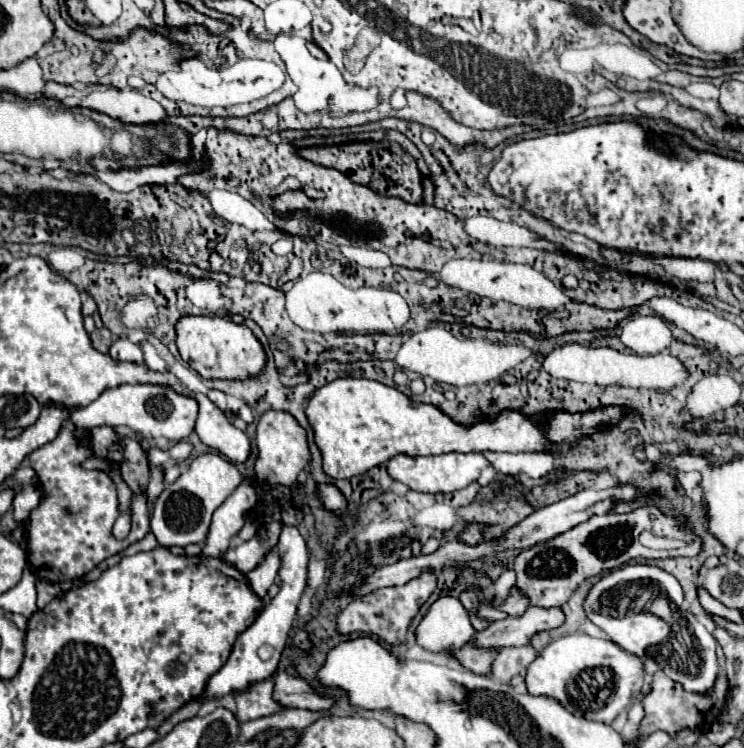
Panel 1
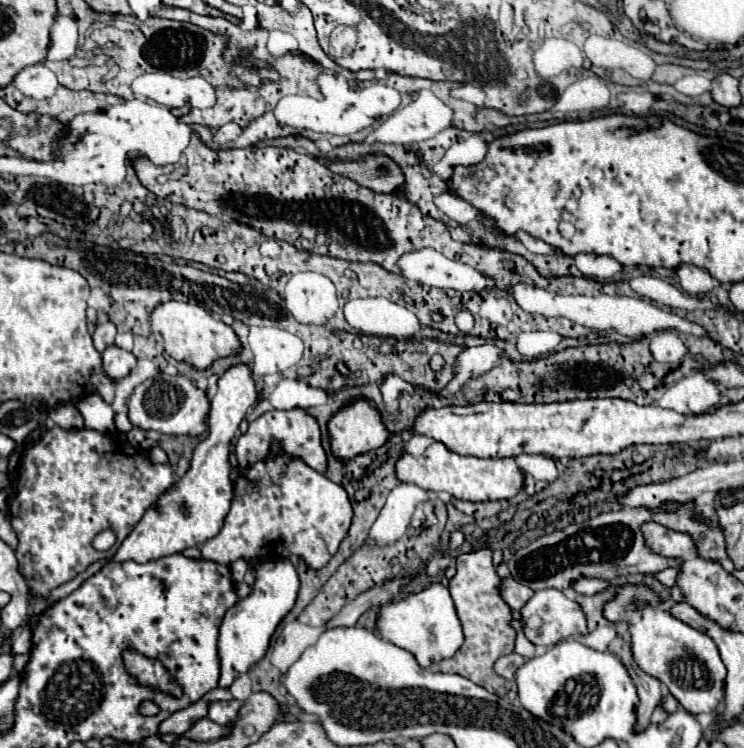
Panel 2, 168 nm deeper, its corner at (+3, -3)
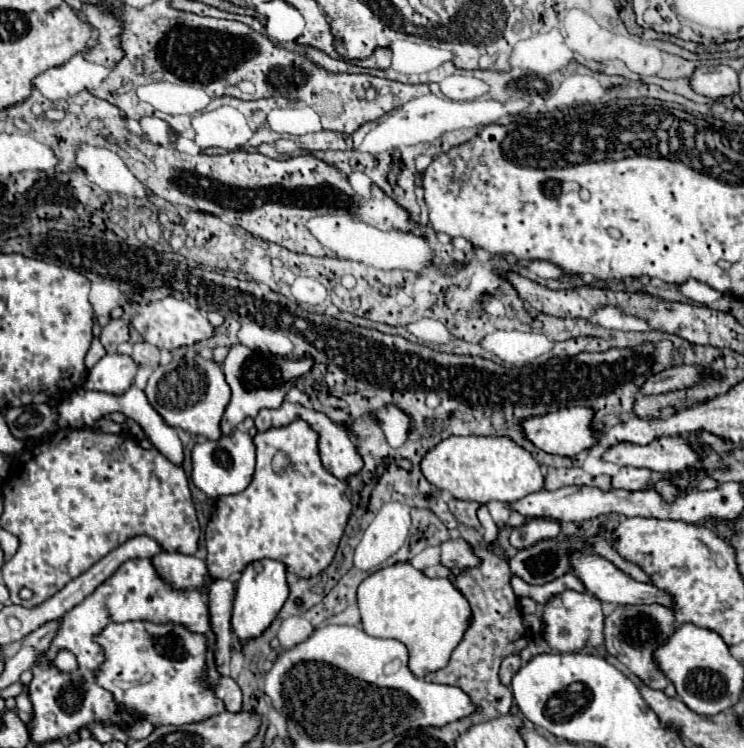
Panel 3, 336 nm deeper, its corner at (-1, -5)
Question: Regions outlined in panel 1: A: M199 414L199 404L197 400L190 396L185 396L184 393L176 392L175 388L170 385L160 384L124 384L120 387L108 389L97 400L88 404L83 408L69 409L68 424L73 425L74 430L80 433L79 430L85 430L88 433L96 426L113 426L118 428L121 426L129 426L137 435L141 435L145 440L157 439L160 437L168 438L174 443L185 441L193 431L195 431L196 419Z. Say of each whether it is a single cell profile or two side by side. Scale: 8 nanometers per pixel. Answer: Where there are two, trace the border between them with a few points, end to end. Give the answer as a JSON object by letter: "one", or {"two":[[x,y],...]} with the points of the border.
{"A":"one"}

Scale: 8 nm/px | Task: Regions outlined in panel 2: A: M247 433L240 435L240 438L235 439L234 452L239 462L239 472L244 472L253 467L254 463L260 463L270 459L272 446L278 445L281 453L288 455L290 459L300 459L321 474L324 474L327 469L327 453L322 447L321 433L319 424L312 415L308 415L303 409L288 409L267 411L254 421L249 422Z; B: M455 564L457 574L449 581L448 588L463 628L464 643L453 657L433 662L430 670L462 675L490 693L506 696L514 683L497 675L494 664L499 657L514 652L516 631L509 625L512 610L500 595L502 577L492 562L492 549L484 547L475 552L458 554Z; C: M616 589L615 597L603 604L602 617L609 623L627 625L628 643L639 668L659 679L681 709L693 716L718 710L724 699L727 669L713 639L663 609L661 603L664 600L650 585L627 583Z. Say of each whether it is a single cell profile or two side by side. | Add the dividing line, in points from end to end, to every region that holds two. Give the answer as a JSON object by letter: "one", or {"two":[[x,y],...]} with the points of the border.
{"A":"one","B":"one","C":"one"}

